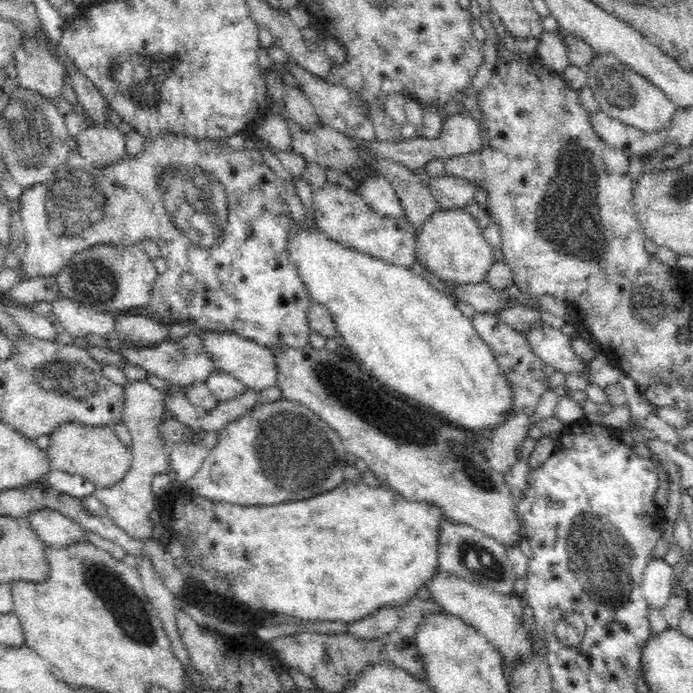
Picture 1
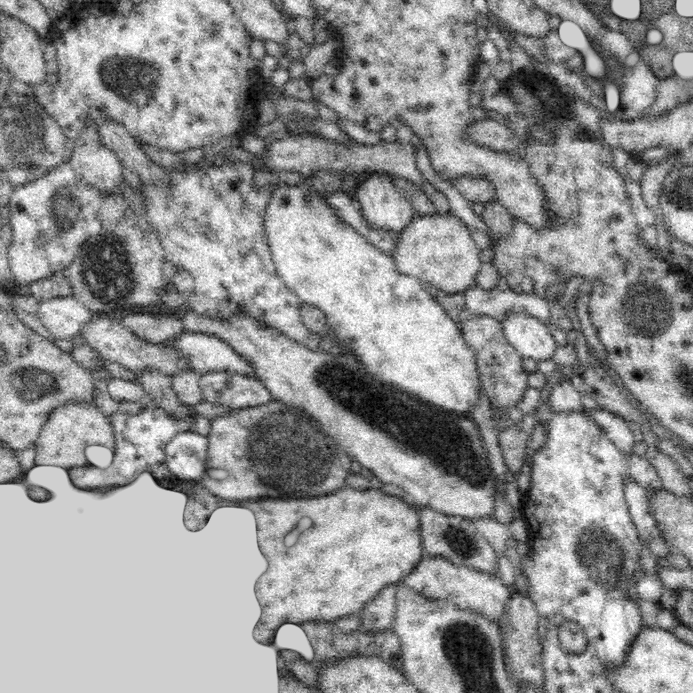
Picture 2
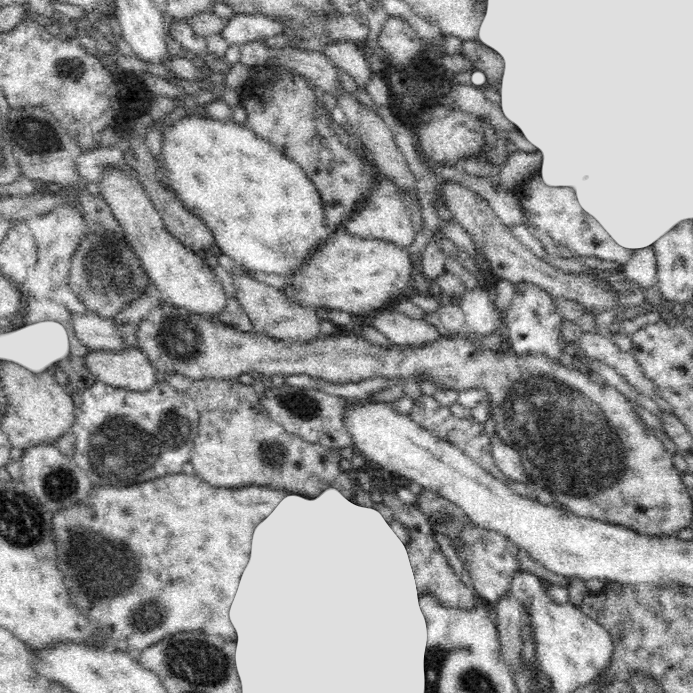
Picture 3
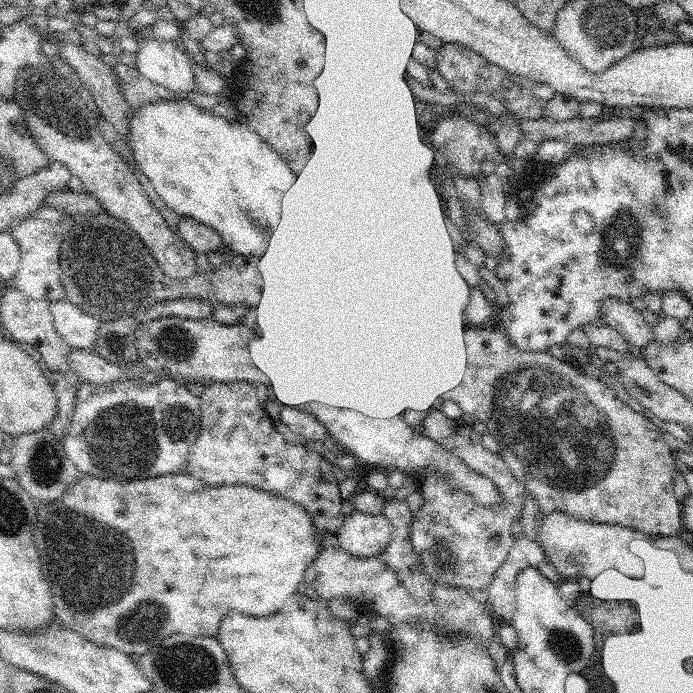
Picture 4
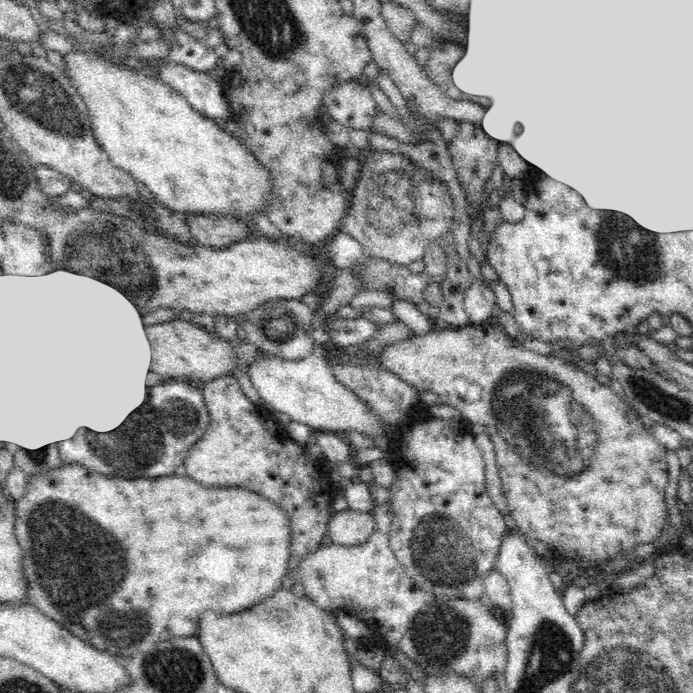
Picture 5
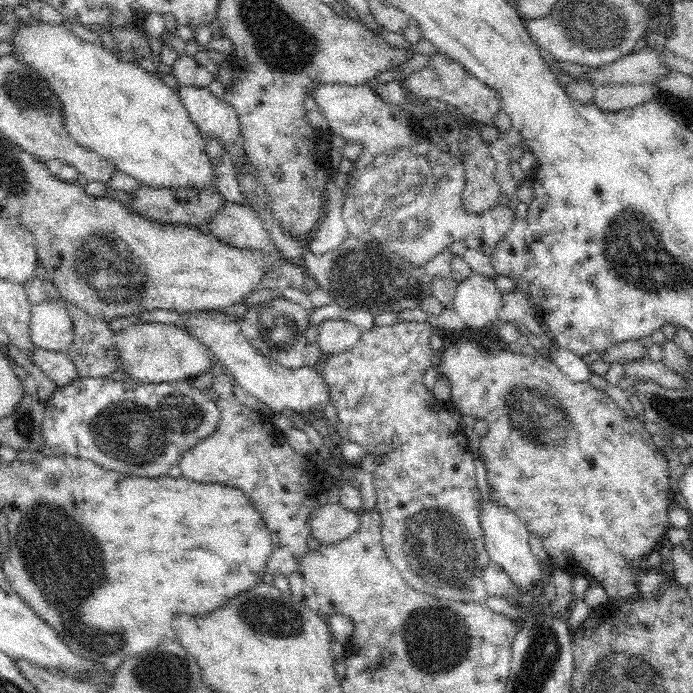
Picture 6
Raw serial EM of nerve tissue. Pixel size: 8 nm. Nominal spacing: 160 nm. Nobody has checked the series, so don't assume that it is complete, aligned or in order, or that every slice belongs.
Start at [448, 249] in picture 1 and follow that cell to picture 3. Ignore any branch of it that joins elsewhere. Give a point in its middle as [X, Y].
[352, 275]

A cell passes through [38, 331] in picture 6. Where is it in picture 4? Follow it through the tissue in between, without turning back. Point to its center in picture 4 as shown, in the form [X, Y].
[80, 330]

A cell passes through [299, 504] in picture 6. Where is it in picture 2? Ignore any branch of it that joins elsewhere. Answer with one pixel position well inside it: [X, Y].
[268, 450]

